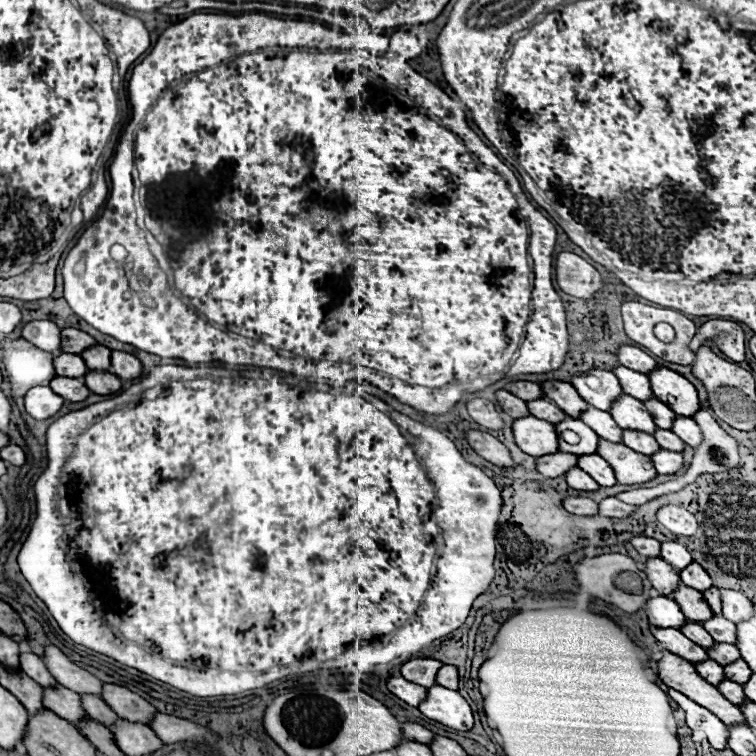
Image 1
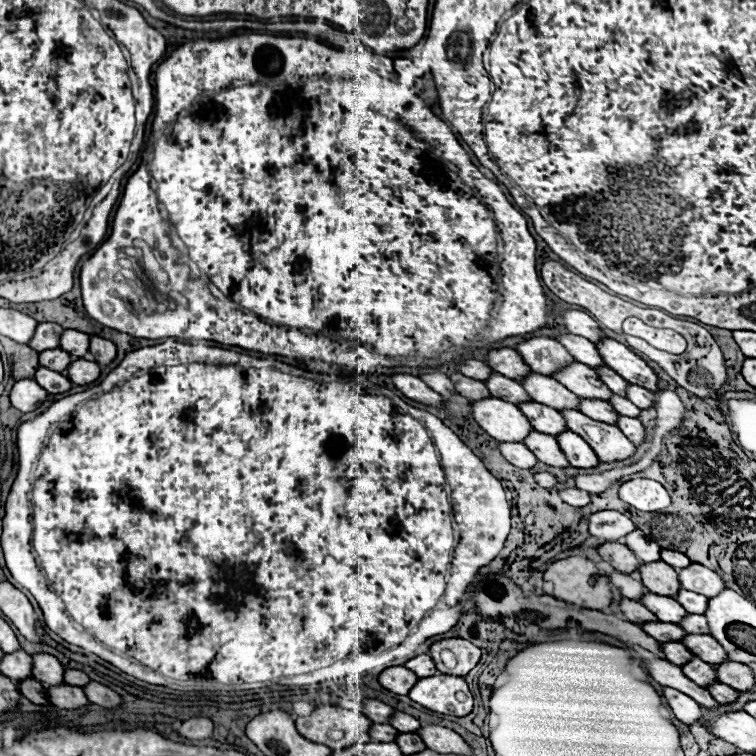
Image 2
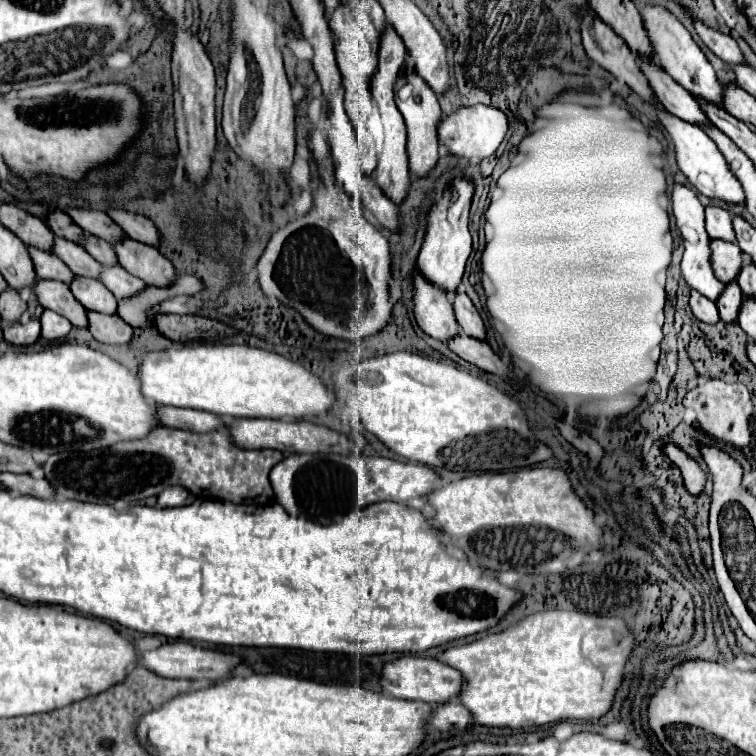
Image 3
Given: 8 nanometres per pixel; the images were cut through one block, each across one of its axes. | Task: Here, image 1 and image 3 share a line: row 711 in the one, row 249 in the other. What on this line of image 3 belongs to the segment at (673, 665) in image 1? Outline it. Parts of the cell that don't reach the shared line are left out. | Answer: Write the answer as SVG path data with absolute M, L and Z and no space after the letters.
M712 240L712 270L720 282L730 282L738 276L742 268L744 254L738 244L726 240Z

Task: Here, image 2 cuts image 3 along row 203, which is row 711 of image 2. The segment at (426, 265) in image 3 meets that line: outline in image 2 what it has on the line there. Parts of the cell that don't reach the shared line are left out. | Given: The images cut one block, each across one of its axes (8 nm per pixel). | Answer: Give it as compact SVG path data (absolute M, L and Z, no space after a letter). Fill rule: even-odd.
M448 674L420 678L408 696L424 708L442 714L468 716L474 706L474 698L466 680ZM448 706L452 706L452 710Z

